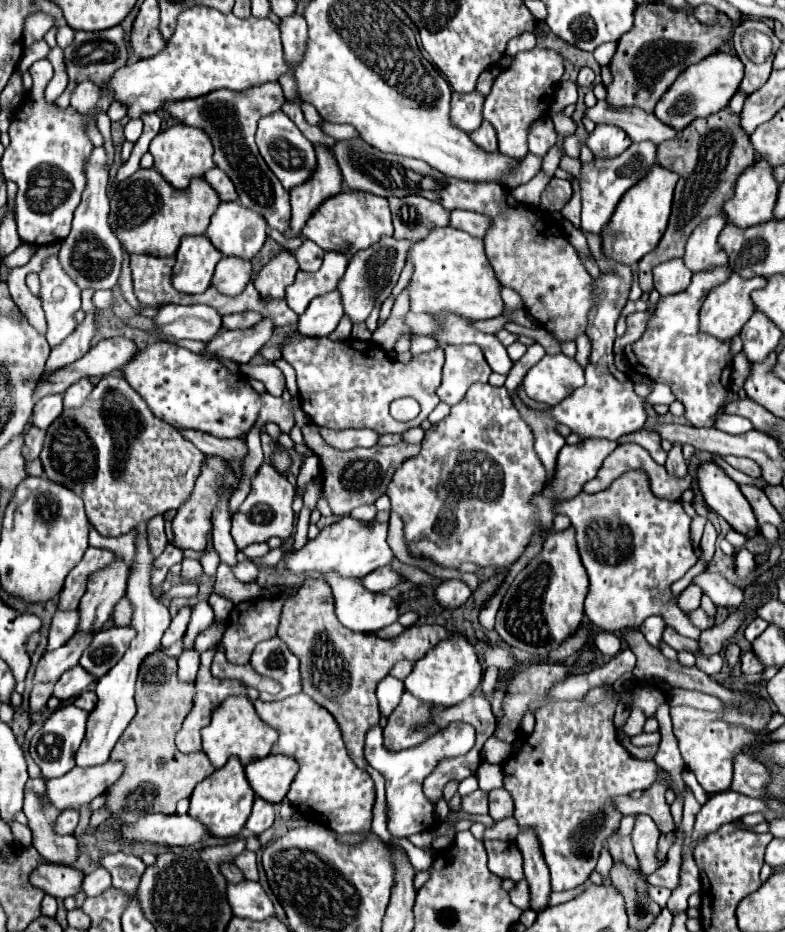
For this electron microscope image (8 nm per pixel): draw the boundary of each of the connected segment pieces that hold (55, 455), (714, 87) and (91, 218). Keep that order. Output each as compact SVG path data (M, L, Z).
M104 376L82 408L66 408L54 420L48 428L40 460L48 480L70 488L84 500L86 516L102 536L122 536L140 524L148 524L154 516L184 504L192 492L204 454L190 440L184 440L176 428L156 418L122 376Z
M718 50L710 54L708 58L700 60L698 64L688 66L668 88L668 92L660 98L660 104L656 106L654 114L668 126L676 130L684 130L688 124L692 124L696 118L708 118L714 112L720 112L720 108L726 108L730 98L736 94L740 82L744 78L744 64L742 60L732 54Z
M94 147L86 176L88 176L88 188L84 190L82 202L74 212L74 222L72 222L72 232L70 236L62 242L62 248L58 252L60 266L64 272L76 282L80 290L92 288L94 292L98 290L108 290L116 286L118 274L120 274L120 264L122 264L122 250L120 250L120 240L116 234L110 230L108 224L108 214L110 214L110 200L106 196L106 184L108 184L108 170L104 170L106 162L106 152L104 148Z

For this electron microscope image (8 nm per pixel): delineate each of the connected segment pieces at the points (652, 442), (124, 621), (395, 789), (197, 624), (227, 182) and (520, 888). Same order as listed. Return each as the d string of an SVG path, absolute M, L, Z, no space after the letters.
M640 430L640 432L628 434L628 436L624 436L624 438L618 440L618 444L624 444L624 442L636 442L636 444L640 444L642 448L646 448L646 450L650 452L650 456L654 458L656 464L664 464L664 460L666 460L666 452L662 450L660 438L656 436L656 432Z
M124 596L124 598L120 598L120 602L114 606L112 620L114 620L116 626L130 626L132 614L134 614L134 606L132 606L132 602L128 600L128 596Z
M452 722L446 728L438 730L436 734L428 736L422 744L400 750L400 752L388 752L382 744L382 726L376 724L366 732L366 744L364 744L364 756L366 762L378 770L386 780L386 800L388 800L388 830L396 838L406 838L422 830L430 830L434 820L434 804L428 804L428 798L422 794L422 782L440 760L454 758L466 754L474 746L474 728L466 722Z
M200 600L194 608L192 608L192 616L190 616L190 624L186 628L184 634L184 652L190 650L194 646L194 640L200 632L204 632L206 628L210 628L214 622L214 612L210 608L210 604L206 600Z
M214 166L212 170L208 170L208 172L204 174L204 178L206 178L208 184L220 194L220 200L226 200L226 202L228 202L228 200L236 200L236 198L238 198L232 180L230 180L218 166Z
M522 880L518 886L514 886L508 894L510 894L510 902L512 902L514 906L518 906L518 908L522 908L522 910L530 908L530 904L528 904L528 884L526 884L526 880Z

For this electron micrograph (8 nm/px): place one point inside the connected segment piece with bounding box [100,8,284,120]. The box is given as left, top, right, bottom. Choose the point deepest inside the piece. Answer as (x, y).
(209, 50)

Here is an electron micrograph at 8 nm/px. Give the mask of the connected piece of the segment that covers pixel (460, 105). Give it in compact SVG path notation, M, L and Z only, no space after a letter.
M476 90L470 94L452 92L452 108L450 108L452 126L456 126L466 134L478 130L482 124L482 102L484 98Z

